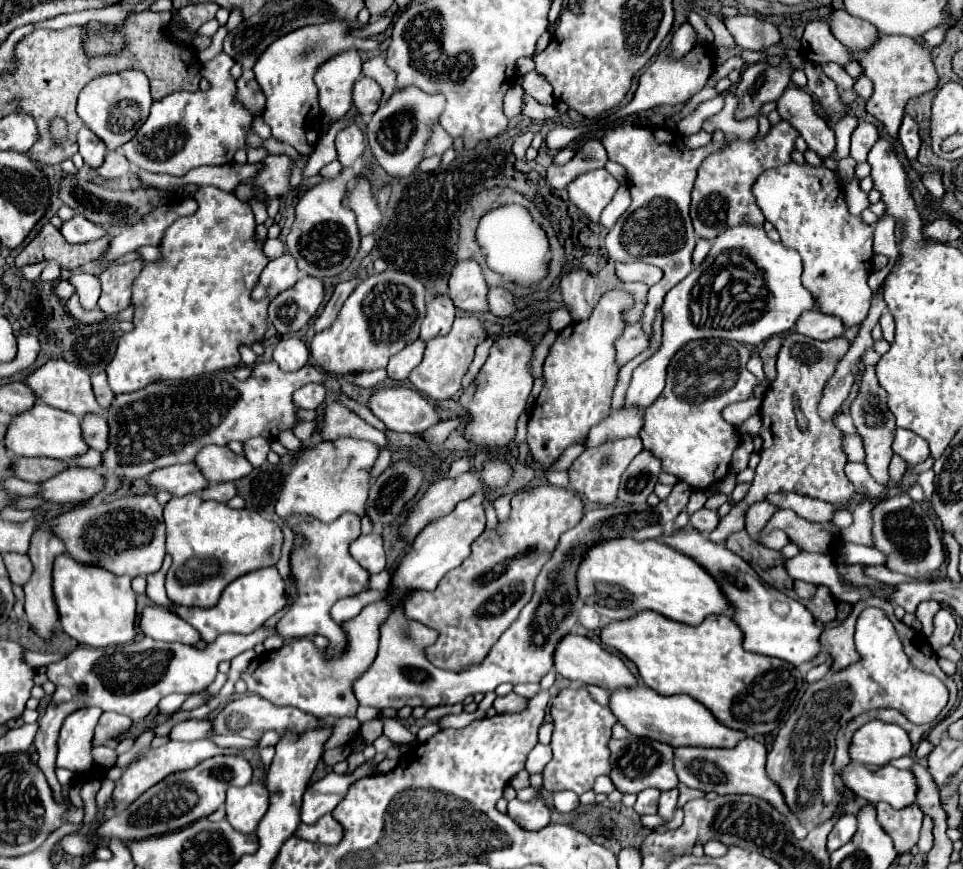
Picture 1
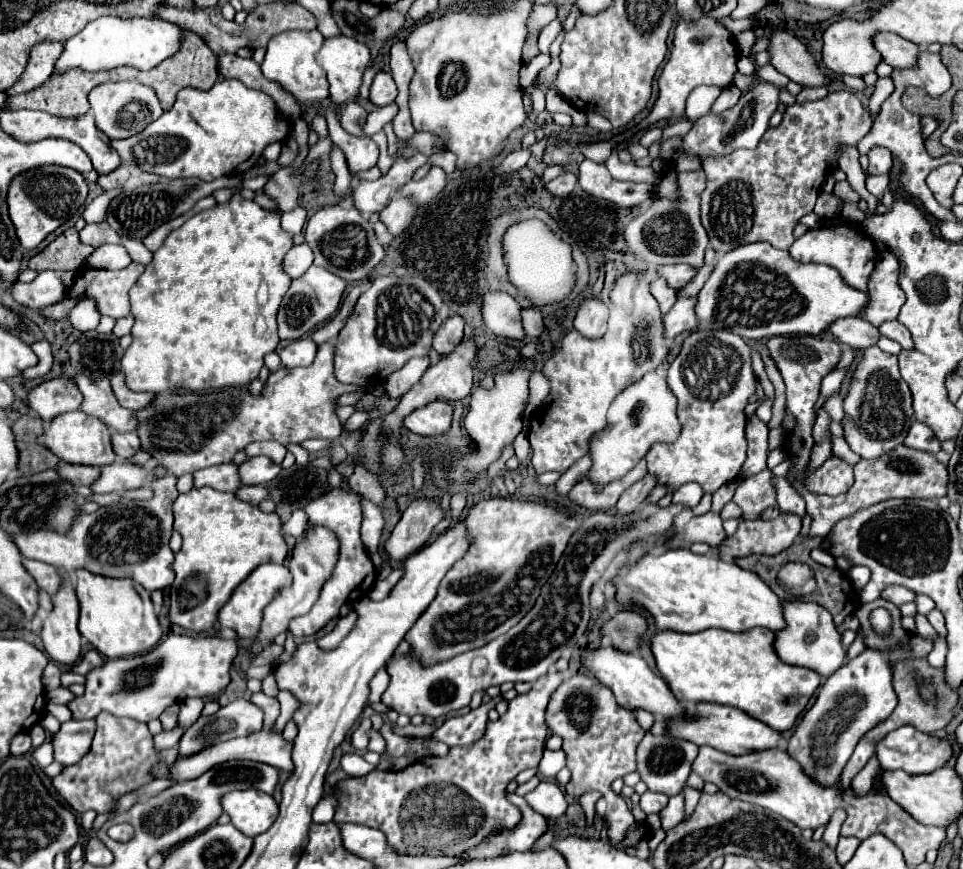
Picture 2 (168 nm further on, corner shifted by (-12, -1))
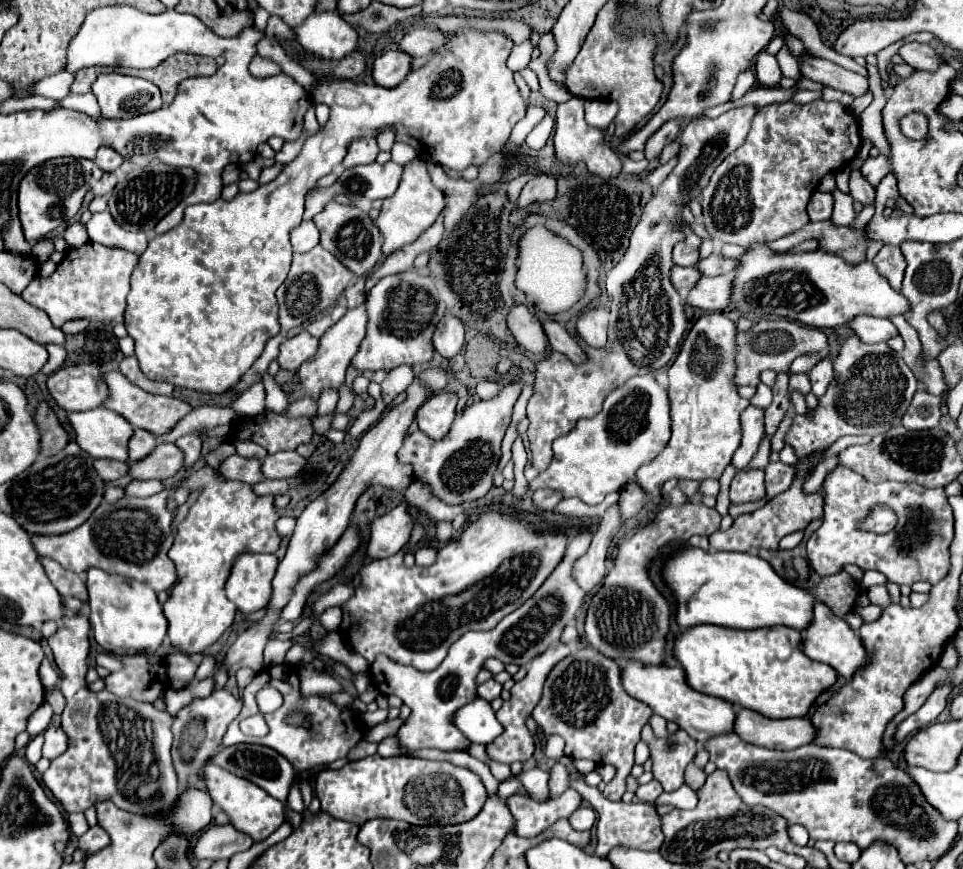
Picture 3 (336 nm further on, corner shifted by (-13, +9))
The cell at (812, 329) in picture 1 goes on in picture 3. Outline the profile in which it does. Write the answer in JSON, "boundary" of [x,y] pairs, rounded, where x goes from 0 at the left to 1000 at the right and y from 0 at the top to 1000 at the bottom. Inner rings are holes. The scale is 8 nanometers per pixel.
{"boundary":[[[890,365],[882,372],[888,386],[894,388],[896,395],[915,395],[929,386],[934,386],[931,376],[923,367],[911,367],[911,365]]]}

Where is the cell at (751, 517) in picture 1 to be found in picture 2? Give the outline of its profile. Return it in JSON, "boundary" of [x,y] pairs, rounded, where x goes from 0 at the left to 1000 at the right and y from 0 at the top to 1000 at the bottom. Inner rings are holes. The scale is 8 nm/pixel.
{"boundary":[[[793,540],[787,547],[775,549],[766,558],[760,577],[771,586],[773,600],[785,600],[795,586],[806,581],[806,565],[804,560],[800,560],[802,549],[804,547],[800,544],[800,540]]]}

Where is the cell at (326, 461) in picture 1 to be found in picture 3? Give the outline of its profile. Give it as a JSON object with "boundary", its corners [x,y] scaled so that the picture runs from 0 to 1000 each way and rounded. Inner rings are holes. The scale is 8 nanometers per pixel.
{"boundary":[[[292,595],[288,600],[288,613],[292,618],[302,618],[304,616],[304,609],[306,609],[306,597],[304,595]]]}

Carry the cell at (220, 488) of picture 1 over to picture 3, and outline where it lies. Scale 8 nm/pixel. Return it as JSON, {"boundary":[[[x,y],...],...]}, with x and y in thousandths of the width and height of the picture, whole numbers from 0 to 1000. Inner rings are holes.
{"boundary":[[[275,551],[275,554],[271,554],[271,556],[267,556],[267,558],[263,558],[263,565],[267,567],[267,570],[294,570],[294,567],[298,567],[300,565],[300,556],[298,554],[279,554],[279,551]]]}

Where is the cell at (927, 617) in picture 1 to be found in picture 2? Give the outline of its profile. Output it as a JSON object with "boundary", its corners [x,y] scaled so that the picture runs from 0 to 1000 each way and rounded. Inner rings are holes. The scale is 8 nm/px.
{"boundary":[[[952,685],[949,693],[952,704],[961,709],[972,699],[970,692],[962,685]]]}

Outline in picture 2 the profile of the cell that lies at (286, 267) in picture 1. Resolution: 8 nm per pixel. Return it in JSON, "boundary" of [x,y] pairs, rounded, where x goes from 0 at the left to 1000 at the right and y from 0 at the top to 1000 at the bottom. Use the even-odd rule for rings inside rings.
{"boundary":[[[318,280],[305,282],[295,296],[295,303],[293,303],[295,305],[295,314],[301,321],[309,321],[309,319],[314,319],[320,312],[324,300],[326,300],[326,293],[324,293],[324,289],[320,287]]]}

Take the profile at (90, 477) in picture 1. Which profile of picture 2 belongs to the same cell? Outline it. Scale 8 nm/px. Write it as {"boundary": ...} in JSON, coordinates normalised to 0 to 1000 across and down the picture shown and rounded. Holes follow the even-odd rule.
{"boundary":[[[120,530],[106,537],[104,549],[93,558],[96,567],[125,567],[131,563],[143,563],[160,554],[160,544],[131,530]]]}

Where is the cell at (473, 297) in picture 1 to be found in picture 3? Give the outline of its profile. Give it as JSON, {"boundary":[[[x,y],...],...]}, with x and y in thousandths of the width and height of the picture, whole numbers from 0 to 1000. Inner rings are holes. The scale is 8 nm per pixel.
{"boundary":[[[535,351],[529,360],[526,360],[526,376],[531,379],[533,388],[537,390],[537,395],[547,402],[553,409],[562,409],[568,404],[570,395],[564,381],[562,369],[551,360],[545,351]]]}

